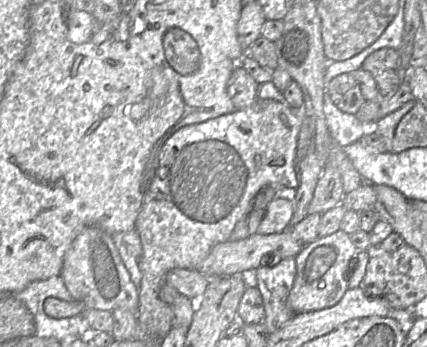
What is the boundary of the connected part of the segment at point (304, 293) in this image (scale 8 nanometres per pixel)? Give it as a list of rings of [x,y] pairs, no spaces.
[[[343,230],[318,238],[305,245],[296,255],[296,276],[287,302],[291,310],[298,314],[322,310],[336,305],[349,288],[346,275],[349,262],[354,258],[357,248]]]

